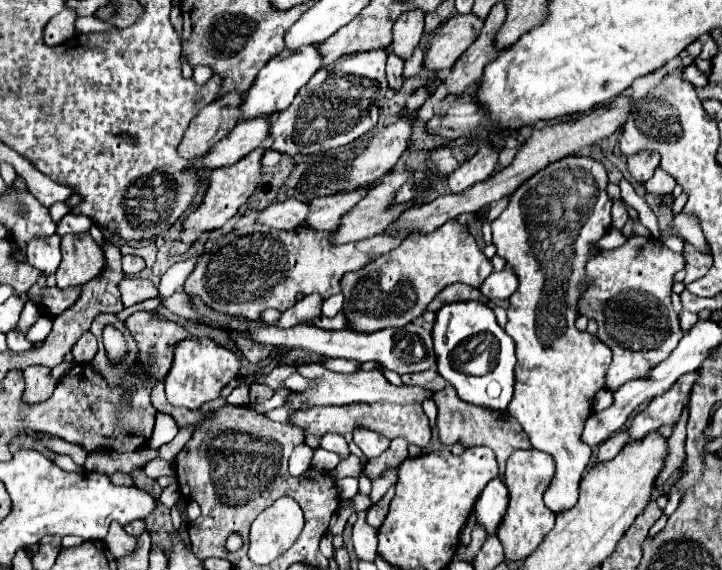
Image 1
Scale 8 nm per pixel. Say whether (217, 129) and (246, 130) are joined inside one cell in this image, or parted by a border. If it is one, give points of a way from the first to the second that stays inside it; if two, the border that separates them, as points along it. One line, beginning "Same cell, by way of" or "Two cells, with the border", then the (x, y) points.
Two cells, with the border (201, 159), (215, 145), (218, 145), (222, 138), (230, 135), (234, 126), (241, 119)

